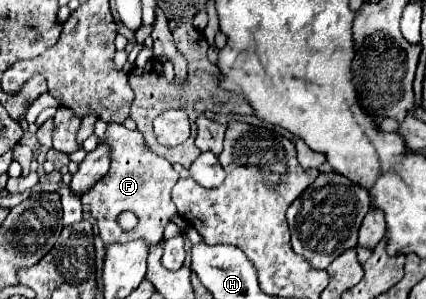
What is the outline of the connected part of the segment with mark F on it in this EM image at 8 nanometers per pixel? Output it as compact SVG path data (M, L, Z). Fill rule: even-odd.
M109 123L103 137L99 137L99 143L105 143L109 147L111 167L109 173L95 183L93 191L85 193L81 197L83 205L89 205L89 213L95 217L99 235L107 245L113 243L127 243L133 239L143 239L147 245L155 245L163 239L163 229L169 223L171 215L175 215L175 205L171 201L171 189L179 175L173 171L173 165L155 155L151 149L147 149L143 143L143 135L139 131L131 131L123 125ZM121 211L133 211L139 217L139 225L125 233L121 231L117 223L117 215Z

